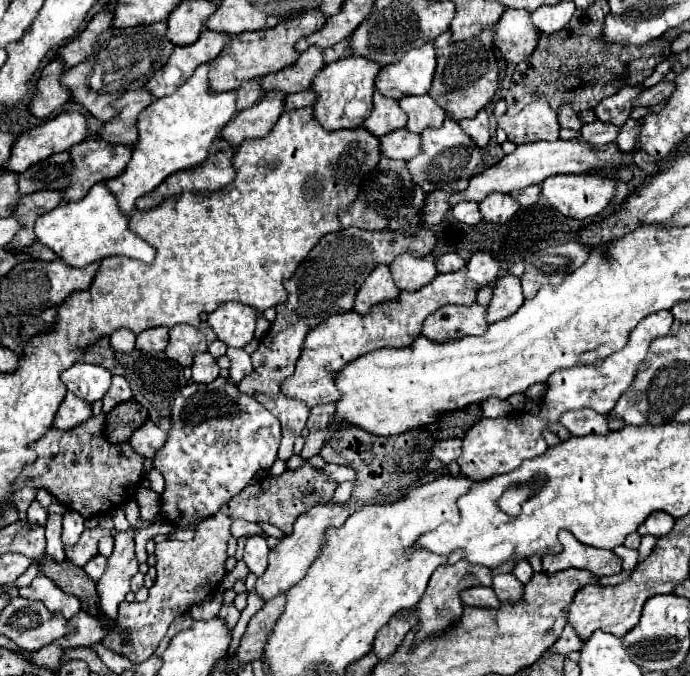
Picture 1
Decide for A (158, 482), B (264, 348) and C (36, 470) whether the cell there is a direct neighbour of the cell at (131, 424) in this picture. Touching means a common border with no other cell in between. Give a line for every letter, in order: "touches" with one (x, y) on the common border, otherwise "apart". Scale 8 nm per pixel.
A: apart
B: apart
C: touches (105, 435)

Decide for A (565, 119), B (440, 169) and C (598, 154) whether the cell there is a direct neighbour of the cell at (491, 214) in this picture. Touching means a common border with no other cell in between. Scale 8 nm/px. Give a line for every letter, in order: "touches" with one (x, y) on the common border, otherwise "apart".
A: apart
B: apart
C: touches (494, 192)

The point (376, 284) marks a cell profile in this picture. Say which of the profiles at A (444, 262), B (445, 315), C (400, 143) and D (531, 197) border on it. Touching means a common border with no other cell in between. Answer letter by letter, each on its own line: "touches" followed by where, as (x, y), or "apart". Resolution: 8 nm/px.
A: apart
B: apart
C: apart
D: apart

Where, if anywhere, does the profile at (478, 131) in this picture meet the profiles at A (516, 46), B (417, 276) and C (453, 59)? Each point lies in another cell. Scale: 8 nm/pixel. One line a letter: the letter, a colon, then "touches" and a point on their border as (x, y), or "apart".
A: apart
B: apart
C: touches (474, 116)

